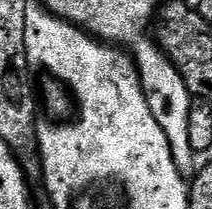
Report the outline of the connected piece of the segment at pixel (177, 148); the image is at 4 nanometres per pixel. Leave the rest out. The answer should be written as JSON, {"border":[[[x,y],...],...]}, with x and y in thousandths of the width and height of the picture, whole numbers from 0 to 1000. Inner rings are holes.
{"border":[[[741,220],[642,234],[623,249],[623,282],[646,321],[651,373],[670,392],[675,440],[717,545],[755,593],[755,617],[788,646],[830,794],[877,852],[910,847],[925,818],[925,780],[915,785],[925,732],[906,718],[906,675],[887,665],[887,526],[906,464],[868,373],[849,373],[830,316],[811,316],[783,254]]]}

